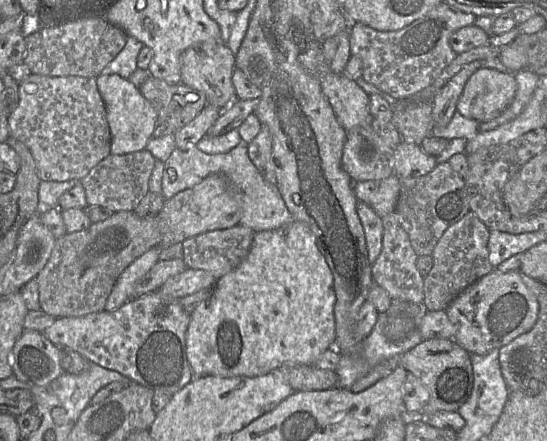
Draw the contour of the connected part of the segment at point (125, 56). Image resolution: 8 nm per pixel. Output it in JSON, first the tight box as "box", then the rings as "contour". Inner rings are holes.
{"box":[100,35,150,87],"contour":[[[127,35],[126,44],[119,54],[101,71],[100,75],[118,74],[136,87],[150,76],[149,71],[137,67],[137,57],[144,46],[142,42]]]}

